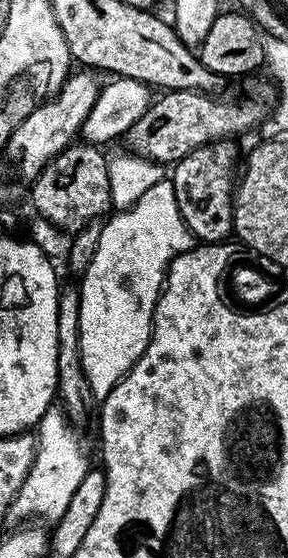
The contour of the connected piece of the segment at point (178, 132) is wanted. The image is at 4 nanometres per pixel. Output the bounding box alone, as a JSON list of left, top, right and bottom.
[124,90,270,164]

